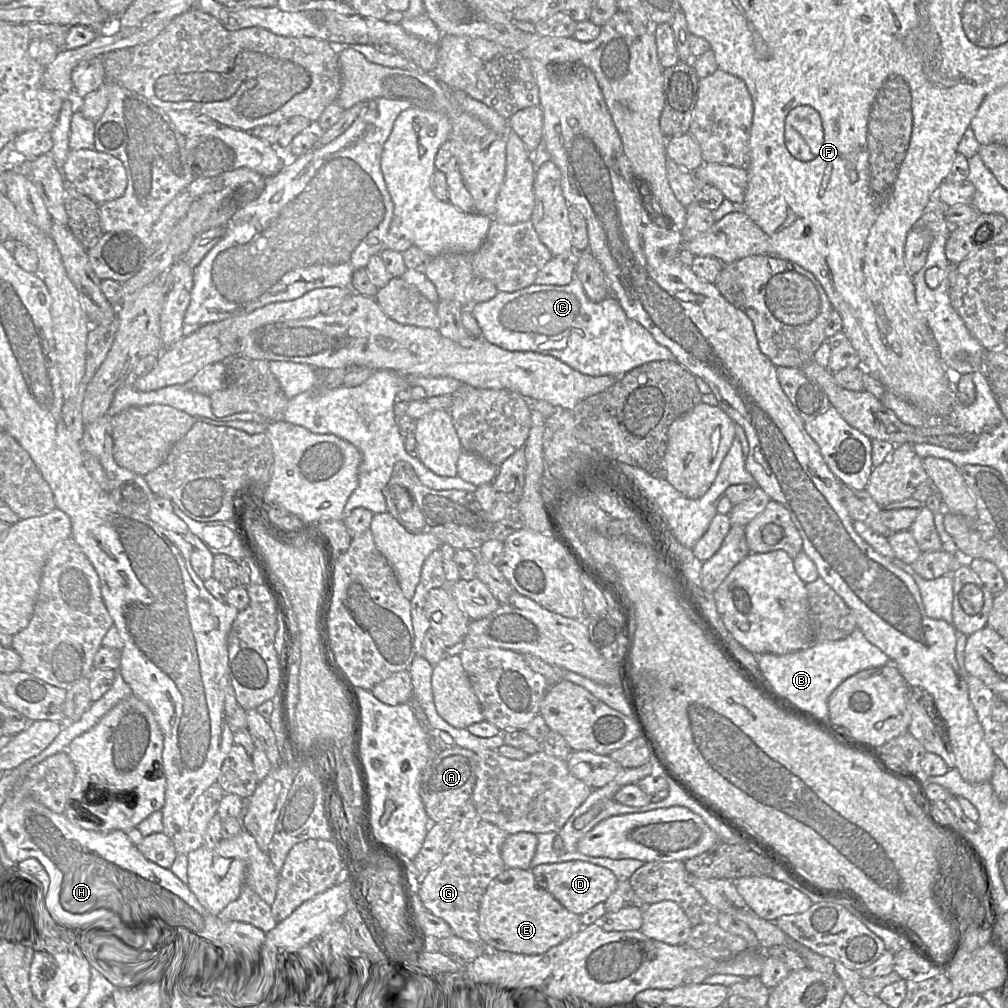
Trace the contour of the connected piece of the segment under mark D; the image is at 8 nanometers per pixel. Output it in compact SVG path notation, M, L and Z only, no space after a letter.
M578 860L541 864L531 869L536 886L550 893L565 909L581 916L599 903L604 903L617 887L612 871Z

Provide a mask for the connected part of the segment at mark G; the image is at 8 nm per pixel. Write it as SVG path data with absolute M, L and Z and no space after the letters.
M480 820L452 842L439 866L427 873L420 884L418 896L425 908L444 920L453 934L465 941L482 945L477 928L479 905L489 883L506 868L501 857L501 847L507 836L505 831L494 824Z

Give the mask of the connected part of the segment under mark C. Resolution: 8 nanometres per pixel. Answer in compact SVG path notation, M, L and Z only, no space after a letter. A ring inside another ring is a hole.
M577 277L566 285L533 283L514 292L498 291L492 299L469 308L486 341L509 351L532 351L554 356L586 375L621 377L648 362L675 360L668 348L660 345L646 328L626 315L614 296L609 295L601 302L591 301Z

